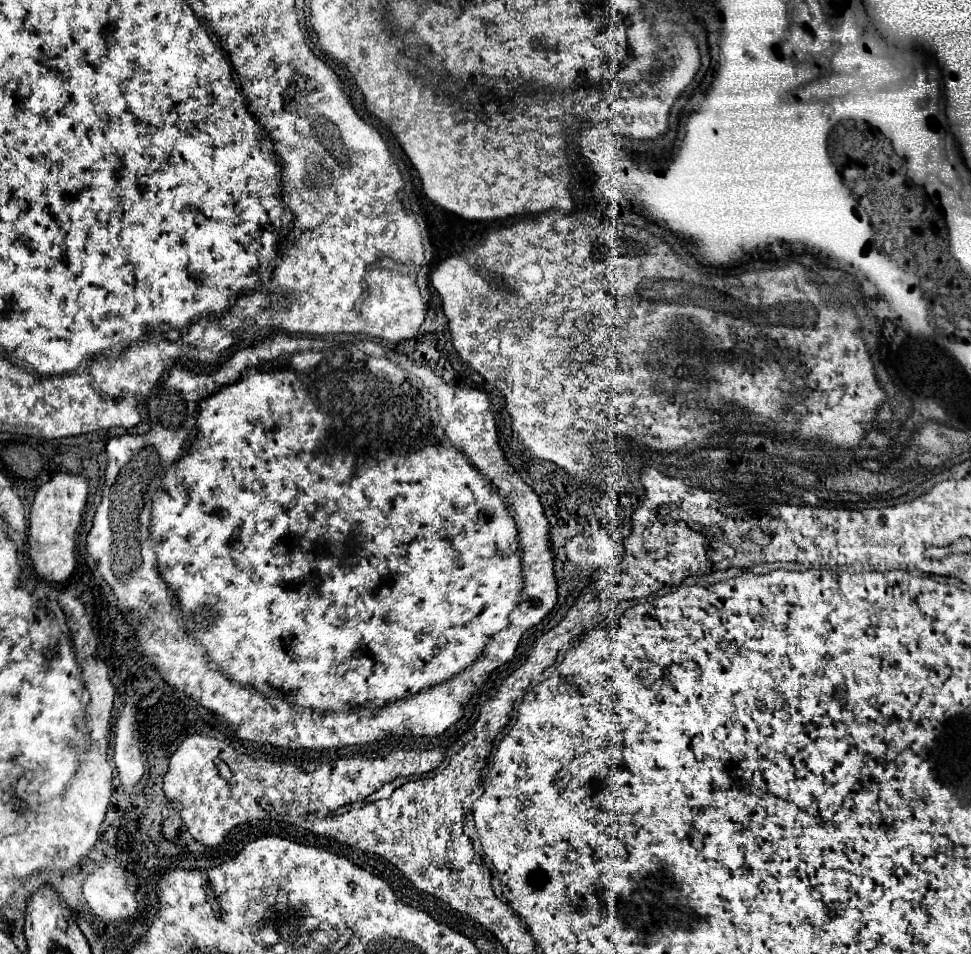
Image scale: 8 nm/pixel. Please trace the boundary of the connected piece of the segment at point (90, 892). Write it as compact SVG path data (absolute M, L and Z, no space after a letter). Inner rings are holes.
M118 862L96 866L84 884L90 910L102 920L122 920L136 913L136 898L126 886L124 868Z

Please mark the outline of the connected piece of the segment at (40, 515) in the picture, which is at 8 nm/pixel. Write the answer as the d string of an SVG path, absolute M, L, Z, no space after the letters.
M56 474L52 480L42 484L34 496L30 508L28 528L28 556L34 570L48 582L64 582L76 568L76 530L86 506L88 480L80 474Z

